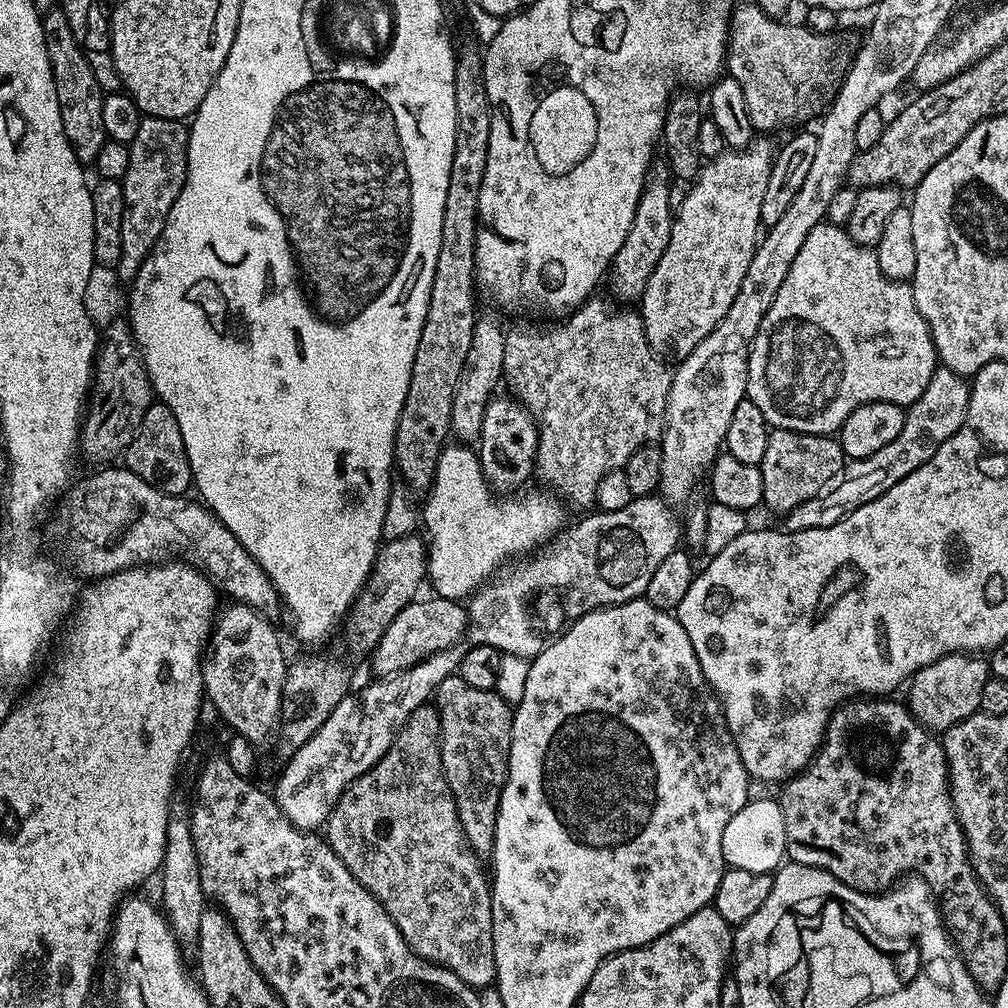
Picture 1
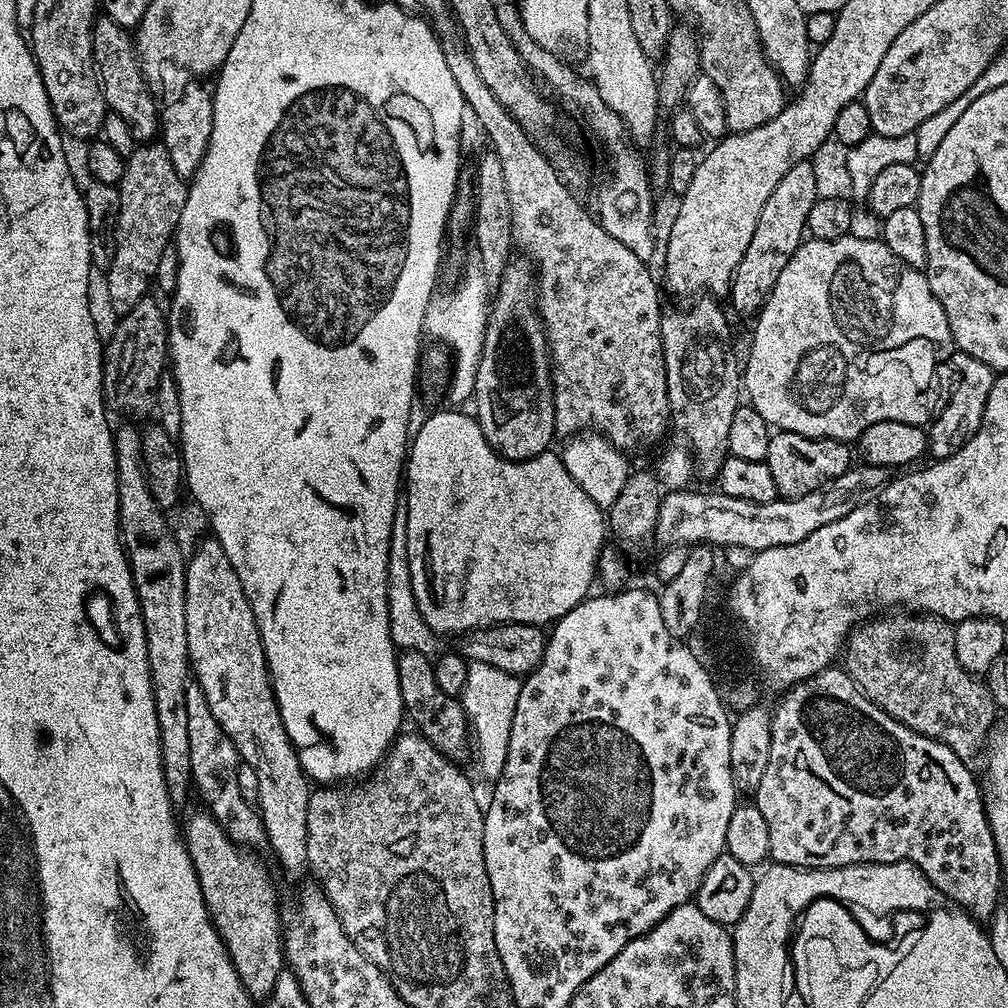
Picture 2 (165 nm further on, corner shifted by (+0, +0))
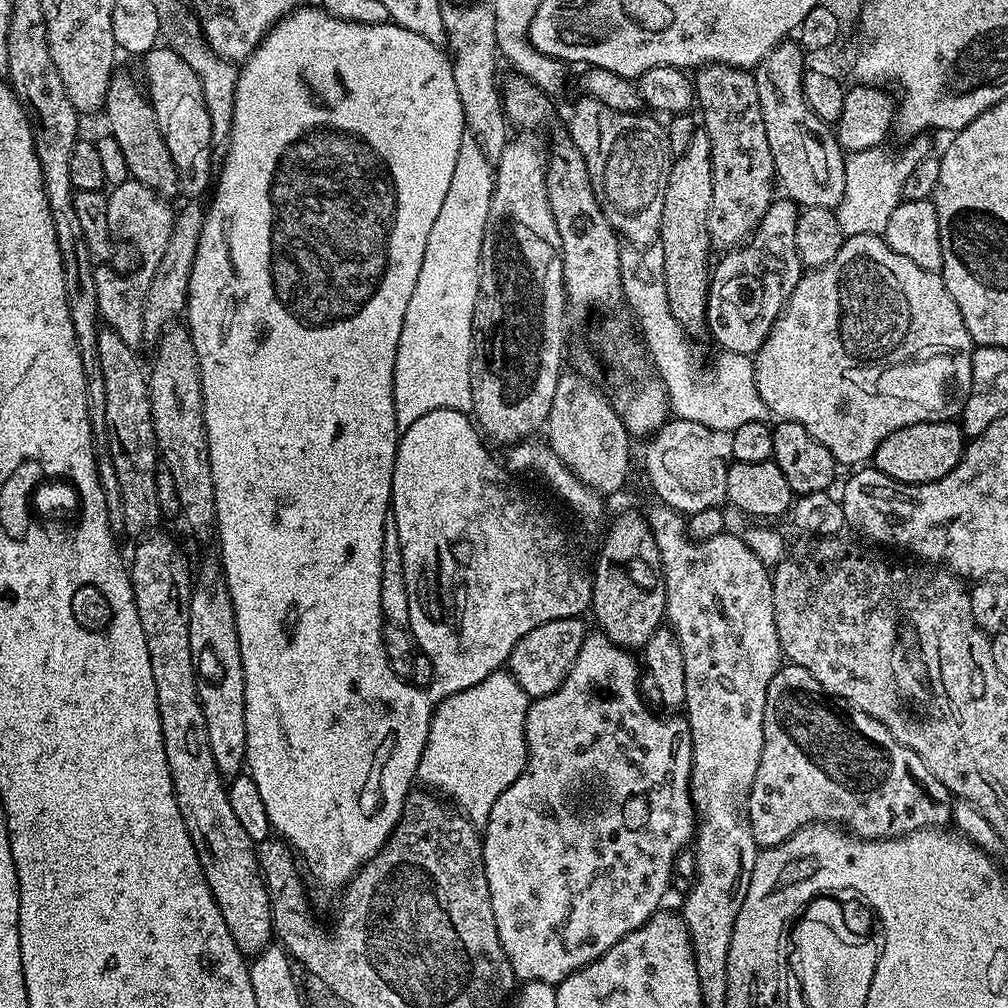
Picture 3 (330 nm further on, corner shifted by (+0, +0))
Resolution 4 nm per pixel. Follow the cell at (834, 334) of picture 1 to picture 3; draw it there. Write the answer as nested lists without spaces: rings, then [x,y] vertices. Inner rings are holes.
[[[879,235],[877,236],[850,236],[844,241],[844,245],[838,250],[838,254],[834,254],[834,258],[830,258],[830,262],[826,262],[826,266],[815,270],[808,270],[800,277],[800,281],[794,286],[794,290],[790,294],[788,303],[784,306],[784,311],[774,322],[774,326],[770,330],[770,334],[766,338],[766,342],[762,342],[762,346],[754,353],[754,363],[756,366],[756,385],[758,386],[758,394],[762,398],[762,402],[767,406],[769,413],[773,417],[780,420],[789,420],[790,422],[798,422],[798,426],[806,426],[806,430],[810,430],[810,434],[814,434],[814,438],[818,438],[818,442],[822,442],[822,446],[826,446],[826,450],[830,450],[830,454],[835,458],[837,465],[856,464],[852,466],[860,466],[865,462],[871,461],[873,454],[878,450],[880,443],[890,434],[894,434],[894,430],[902,430],[906,426],[914,426],[922,422],[934,422],[935,420],[947,420],[955,417],[958,412],[958,404],[952,400],[948,400],[948,387],[955,382],[958,387],[963,390],[972,387],[972,350],[973,342],[970,334],[966,330],[966,322],[962,322],[962,310],[958,310],[958,302],[954,302],[954,298],[950,298],[950,290],[946,290],[944,285],[944,277],[938,272],[930,270],[922,270],[922,266],[914,266],[914,262],[910,262],[910,258],[902,258],[902,254],[894,254],[894,250],[890,250],[890,246]]]

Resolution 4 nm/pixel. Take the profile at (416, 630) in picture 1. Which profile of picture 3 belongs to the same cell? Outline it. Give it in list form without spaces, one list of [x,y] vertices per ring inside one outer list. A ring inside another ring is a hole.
[[[571,616],[542,622],[542,626],[532,626],[530,634],[523,636],[514,646],[506,668],[528,697],[548,696],[562,686],[566,674],[570,674],[570,666],[574,666],[578,658],[578,650],[582,650],[586,635],[582,621],[580,616]]]

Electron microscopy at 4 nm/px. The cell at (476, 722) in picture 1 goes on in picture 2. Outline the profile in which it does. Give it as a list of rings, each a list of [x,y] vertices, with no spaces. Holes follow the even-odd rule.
[[[401,651],[396,657],[396,665],[398,690],[402,694],[407,719],[413,720],[416,723],[413,724],[415,731],[429,740],[445,756],[456,758],[456,755],[470,744],[470,725],[463,704],[457,697],[448,696],[442,690],[438,690],[438,682],[434,682],[433,661],[429,657],[417,652]]]

